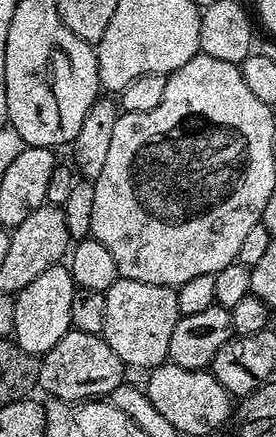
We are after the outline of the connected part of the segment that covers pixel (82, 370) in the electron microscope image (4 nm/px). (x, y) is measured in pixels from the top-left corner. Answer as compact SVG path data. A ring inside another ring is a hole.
M71 328L61 337L59 344L55 344L55 348L40 355L39 361L41 367L37 377L38 387L42 391L45 389L49 398L57 398L61 402L80 404L86 400L101 400L112 395L113 390L119 388L126 381L127 367L125 363L119 360L119 356L115 356L115 352L111 352L111 344L107 344L105 337L91 332L79 332Z

